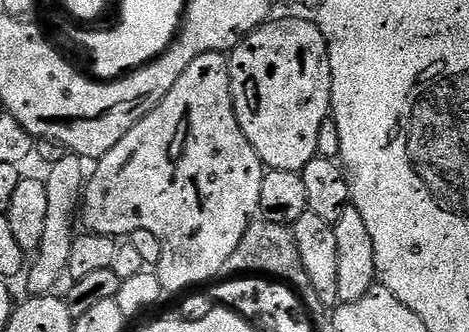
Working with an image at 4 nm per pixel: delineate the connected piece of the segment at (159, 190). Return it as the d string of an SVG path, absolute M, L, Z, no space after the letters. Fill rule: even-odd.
M221 51L204 53L204 57L196 57L196 61L192 61L192 65L188 65L188 69L184 69L180 81L176 81L176 85L172 85L172 93L168 93L168 97L164 97L164 101L160 101L160 105L156 105L156 109L152 109L152 113L148 113L139 123L132 125L132 129L128 129L128 133L124 133L124 137L120 137L120 141L116 141L116 145L112 145L112 149L108 149L108 153L97 160L93 167L94 172L92 170L89 172L80 204L80 223L81 226L82 223L86 226L83 228L87 232L115 233L114 231L123 231L123 233L129 233L136 229L148 229L148 233L154 234L160 240L160 261L156 274L163 292L186 291L189 287L198 287L201 283L208 282L207 284L209 284L211 281L217 280L225 272L226 262L236 252L236 247L240 245L245 231L258 215L260 185L264 174L262 158L256 153L256 149L252 149L248 137L244 137L234 112L234 102L230 92L229 58Z

